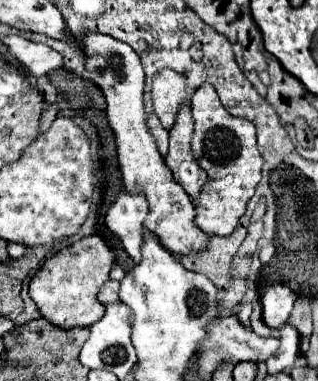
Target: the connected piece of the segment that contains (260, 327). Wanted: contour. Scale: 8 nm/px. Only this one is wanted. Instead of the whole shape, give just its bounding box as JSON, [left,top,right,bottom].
[252,305,276,337]

